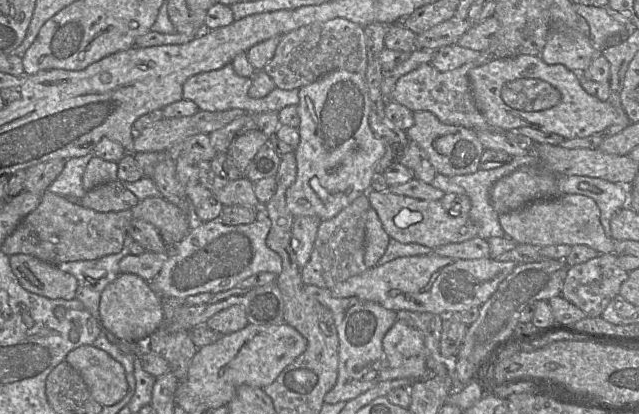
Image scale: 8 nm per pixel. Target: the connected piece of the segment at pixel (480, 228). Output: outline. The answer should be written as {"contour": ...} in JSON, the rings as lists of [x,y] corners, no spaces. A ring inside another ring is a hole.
{"contour":[[[530,152],[526,156],[513,157],[510,163],[507,163],[499,168],[482,170],[479,169],[475,173],[468,175],[454,175],[451,177],[437,173],[433,179],[431,185],[445,194],[456,193],[456,194],[467,194],[471,200],[471,210],[469,212],[470,219],[477,227],[477,236],[488,240],[493,237],[504,238],[507,237],[503,231],[500,222],[499,214],[493,208],[490,202],[490,190],[493,185],[501,178],[524,168],[538,168],[541,166],[541,162],[535,153]]]}

